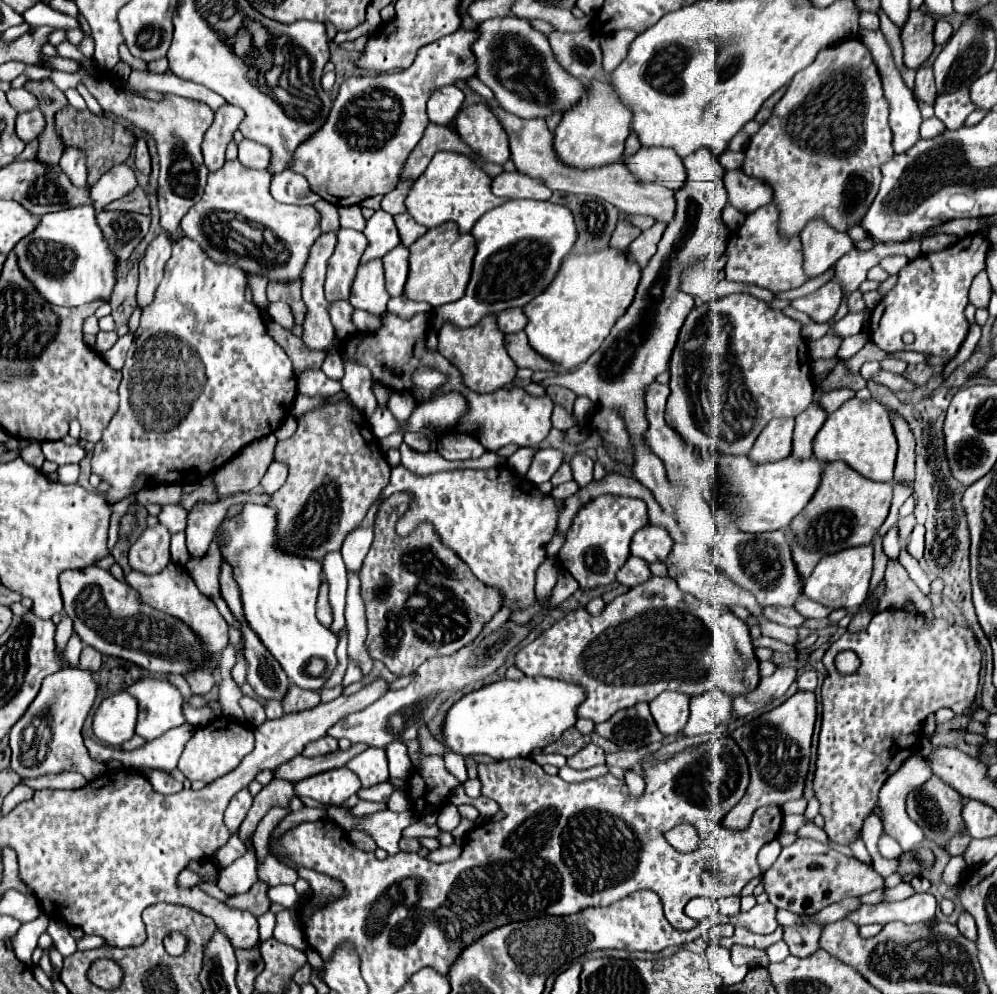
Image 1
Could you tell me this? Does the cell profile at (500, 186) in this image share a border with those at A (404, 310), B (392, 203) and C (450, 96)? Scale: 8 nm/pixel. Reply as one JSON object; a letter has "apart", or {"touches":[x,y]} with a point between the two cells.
{"A":"apart","B":"apart","C":"apart"}

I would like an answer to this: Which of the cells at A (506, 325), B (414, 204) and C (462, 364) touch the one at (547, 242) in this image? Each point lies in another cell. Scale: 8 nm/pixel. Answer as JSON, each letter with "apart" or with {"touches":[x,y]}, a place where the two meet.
{"A":{"touches":[508,308]},"B":{"touches":[483,214]},"C":{"touches":[464,328]}}

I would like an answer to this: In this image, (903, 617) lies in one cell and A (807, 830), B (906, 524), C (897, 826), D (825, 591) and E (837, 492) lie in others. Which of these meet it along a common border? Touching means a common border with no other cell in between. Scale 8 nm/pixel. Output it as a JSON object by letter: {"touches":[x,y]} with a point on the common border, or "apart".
{"A":{"touches":[826,833]},"B":"apart","C":{"touches":[881,785]},"D":"apart","E":"apart"}

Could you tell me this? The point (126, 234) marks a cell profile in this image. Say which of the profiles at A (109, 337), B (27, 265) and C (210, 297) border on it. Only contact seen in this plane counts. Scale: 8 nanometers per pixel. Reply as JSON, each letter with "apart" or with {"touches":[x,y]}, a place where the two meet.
{"A":"apart","B":{"touches":[103,238]},"C":"apart"}

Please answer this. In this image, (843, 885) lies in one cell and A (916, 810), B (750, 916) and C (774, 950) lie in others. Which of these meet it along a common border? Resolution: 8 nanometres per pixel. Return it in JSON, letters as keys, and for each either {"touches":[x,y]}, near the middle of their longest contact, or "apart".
{"A":"apart","B":{"touches":[773,903]},"C":"apart"}

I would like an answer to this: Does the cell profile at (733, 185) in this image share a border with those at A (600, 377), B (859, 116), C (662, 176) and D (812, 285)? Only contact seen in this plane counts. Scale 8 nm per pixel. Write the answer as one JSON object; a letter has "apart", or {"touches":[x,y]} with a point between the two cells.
{"A":{"touches":[725,187]},"B":{"touches":[759,180]},"C":"apart","D":"apart"}

